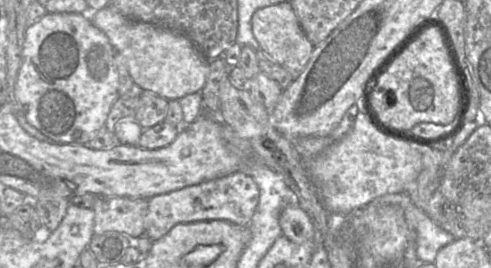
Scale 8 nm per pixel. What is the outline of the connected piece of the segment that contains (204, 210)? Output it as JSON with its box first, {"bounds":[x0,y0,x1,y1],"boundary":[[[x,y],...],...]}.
{"bounds":[145,171,259,242],"boundary":[[[241,171],[187,186],[148,199],[145,216],[145,236],[152,242],[160,239],[179,223],[223,220],[248,226],[259,201],[259,189],[253,178]]]}

